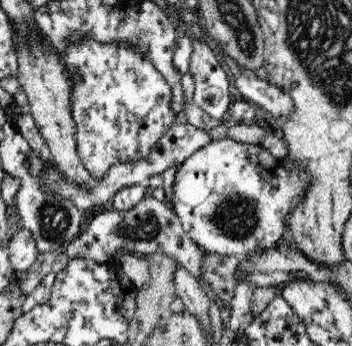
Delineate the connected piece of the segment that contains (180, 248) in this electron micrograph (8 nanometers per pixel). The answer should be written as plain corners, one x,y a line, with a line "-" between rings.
152,191
134,209
124,214
112,211
96,217
86,233
81,233
80,238
74,239
65,248
65,253
72,259
85,258
86,260
110,264
116,262
118,250
128,250
137,255
148,257
157,252
163,252
176,259
186,272
190,273
196,281
210,286
210,281
204,274
203,266
207,259
206,251
203,251
196,241
185,233
177,214
173,208
168,208
162,201
152,198

